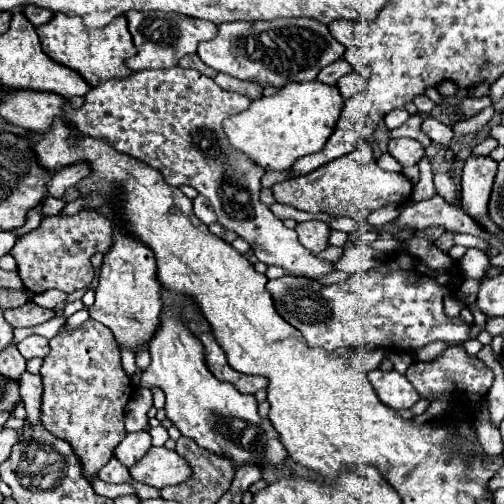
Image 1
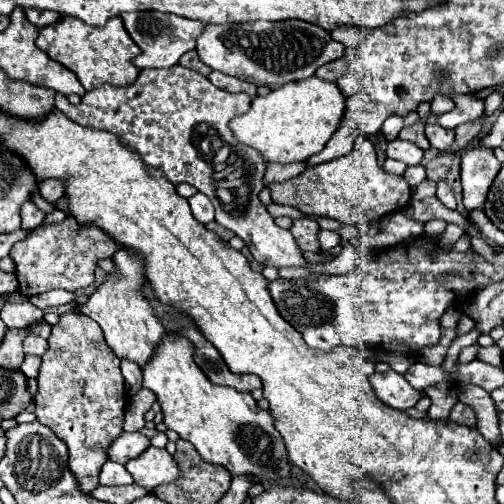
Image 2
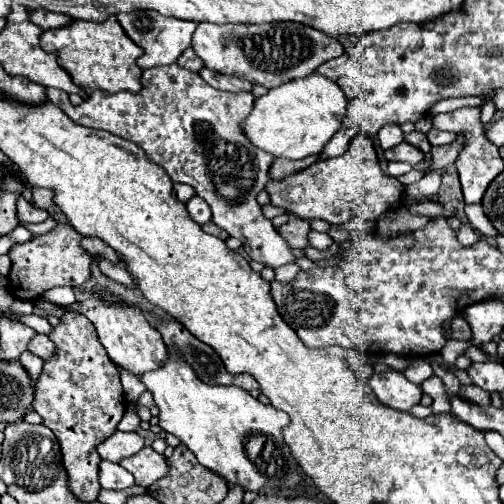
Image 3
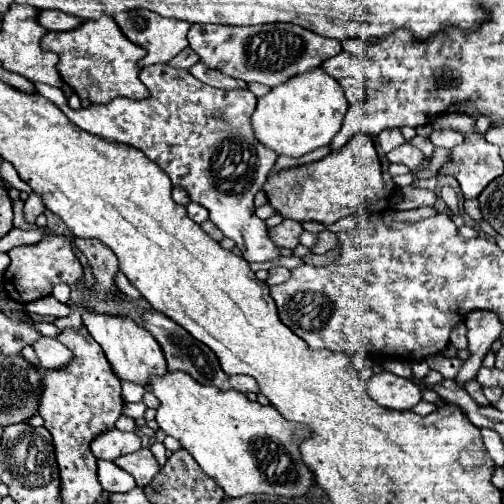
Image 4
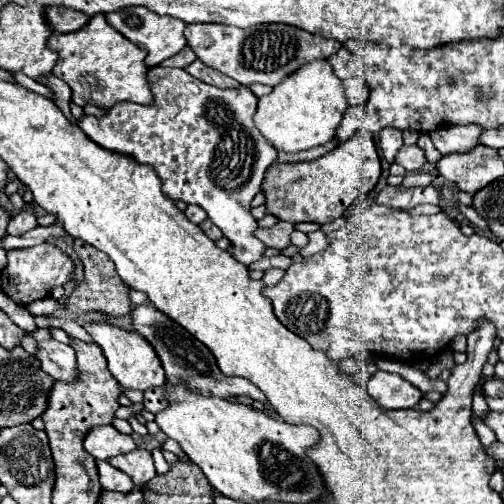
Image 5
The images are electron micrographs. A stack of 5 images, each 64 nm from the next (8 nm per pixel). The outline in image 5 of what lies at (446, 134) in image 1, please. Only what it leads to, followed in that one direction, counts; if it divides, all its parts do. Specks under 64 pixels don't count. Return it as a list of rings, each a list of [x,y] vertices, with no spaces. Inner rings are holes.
[[[452,126],[452,128],[438,128],[436,132],[430,132],[432,142],[442,156],[472,152],[478,146],[480,134],[482,128],[476,126]]]

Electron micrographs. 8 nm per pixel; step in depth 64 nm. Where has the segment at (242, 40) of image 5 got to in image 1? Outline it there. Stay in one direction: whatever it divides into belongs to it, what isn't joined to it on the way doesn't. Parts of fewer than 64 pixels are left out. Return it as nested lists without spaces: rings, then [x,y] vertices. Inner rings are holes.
[[[276,18],[270,22],[258,20],[218,24],[218,34],[212,40],[200,42],[196,54],[216,72],[230,74],[238,80],[250,80],[260,86],[282,88],[288,82],[314,80],[324,66],[342,58],[344,46],[330,36],[328,26],[316,20]]]

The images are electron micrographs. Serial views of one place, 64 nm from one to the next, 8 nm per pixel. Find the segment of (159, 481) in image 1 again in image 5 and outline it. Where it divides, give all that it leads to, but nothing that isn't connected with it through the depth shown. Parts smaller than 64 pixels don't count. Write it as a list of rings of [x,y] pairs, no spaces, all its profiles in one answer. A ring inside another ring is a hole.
[[[140,448],[132,450],[128,454],[114,456],[108,462],[112,466],[116,466],[118,470],[126,472],[136,486],[144,486],[148,480],[152,480],[156,476],[154,462],[152,462],[152,454],[146,452],[146,450],[140,450]]]

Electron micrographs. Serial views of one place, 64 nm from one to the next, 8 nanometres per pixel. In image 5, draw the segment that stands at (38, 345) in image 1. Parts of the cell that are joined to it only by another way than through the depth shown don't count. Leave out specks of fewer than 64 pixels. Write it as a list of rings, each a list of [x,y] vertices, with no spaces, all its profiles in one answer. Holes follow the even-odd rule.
[[[46,340],[40,342],[36,356],[42,362],[42,370],[50,374],[54,380],[60,382],[76,382],[78,380],[78,368],[76,368],[76,352],[74,348],[58,342],[58,340]]]

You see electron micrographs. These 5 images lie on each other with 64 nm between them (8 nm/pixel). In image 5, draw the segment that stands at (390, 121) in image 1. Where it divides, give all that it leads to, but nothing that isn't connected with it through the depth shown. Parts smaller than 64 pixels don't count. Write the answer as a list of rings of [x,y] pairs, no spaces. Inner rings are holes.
[[[384,128],[380,132],[380,148],[382,148],[382,154],[388,160],[388,164],[394,164],[394,158],[396,158],[396,152],[400,150],[400,146],[402,146],[402,132],[400,130]]]

